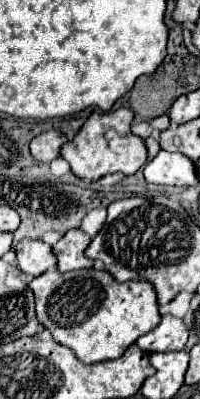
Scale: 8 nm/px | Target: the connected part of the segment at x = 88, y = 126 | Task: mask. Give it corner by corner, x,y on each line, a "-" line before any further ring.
118,108
114,112
92,112
80,132
74,136
74,140
66,142
60,150
62,158
68,160
72,172
78,178
84,180
98,180
106,174
122,172
122,174
134,174
140,166
144,166
148,152
144,146
144,140
140,136
132,136
130,124
132,124
132,110

